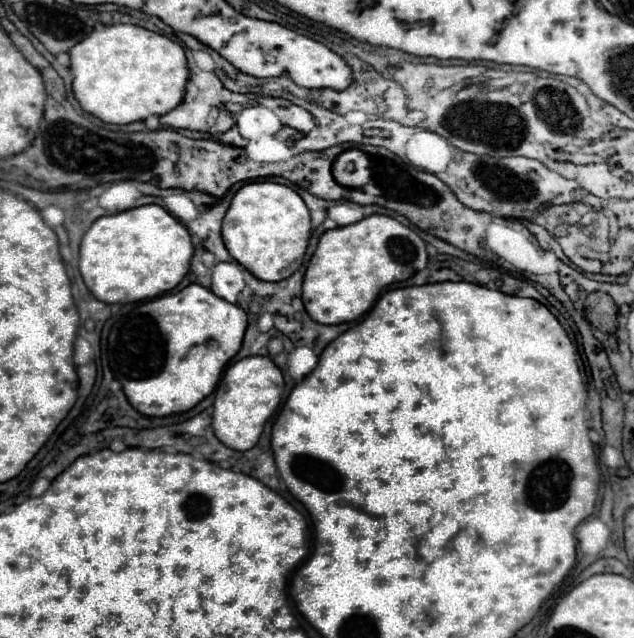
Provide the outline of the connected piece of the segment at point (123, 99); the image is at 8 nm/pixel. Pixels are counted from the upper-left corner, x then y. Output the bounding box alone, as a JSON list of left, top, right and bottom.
[69,24,189,124]

